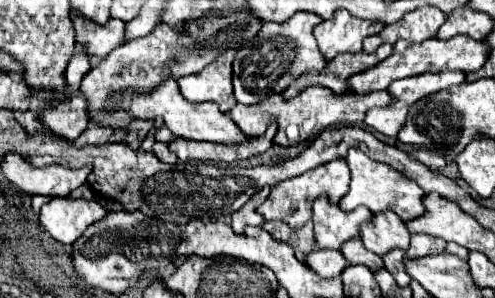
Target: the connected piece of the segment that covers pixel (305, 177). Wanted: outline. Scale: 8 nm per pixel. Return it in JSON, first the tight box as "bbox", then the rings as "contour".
{"bbox":[259,159,349,227],"contour":[[[333,159],[325,165],[319,165],[311,171],[305,171],[303,175],[297,175],[293,179],[285,179],[281,183],[277,183],[277,187],[271,187],[271,195],[259,205],[259,213],[267,219],[267,221],[273,221],[273,219],[279,219],[291,227],[301,227],[303,223],[309,221],[309,215],[311,215],[311,205],[313,205],[313,199],[317,199],[317,195],[321,193],[327,193],[329,199],[333,199],[333,203],[339,203],[339,199],[349,191],[349,167],[347,167],[347,161],[345,159]]]}

